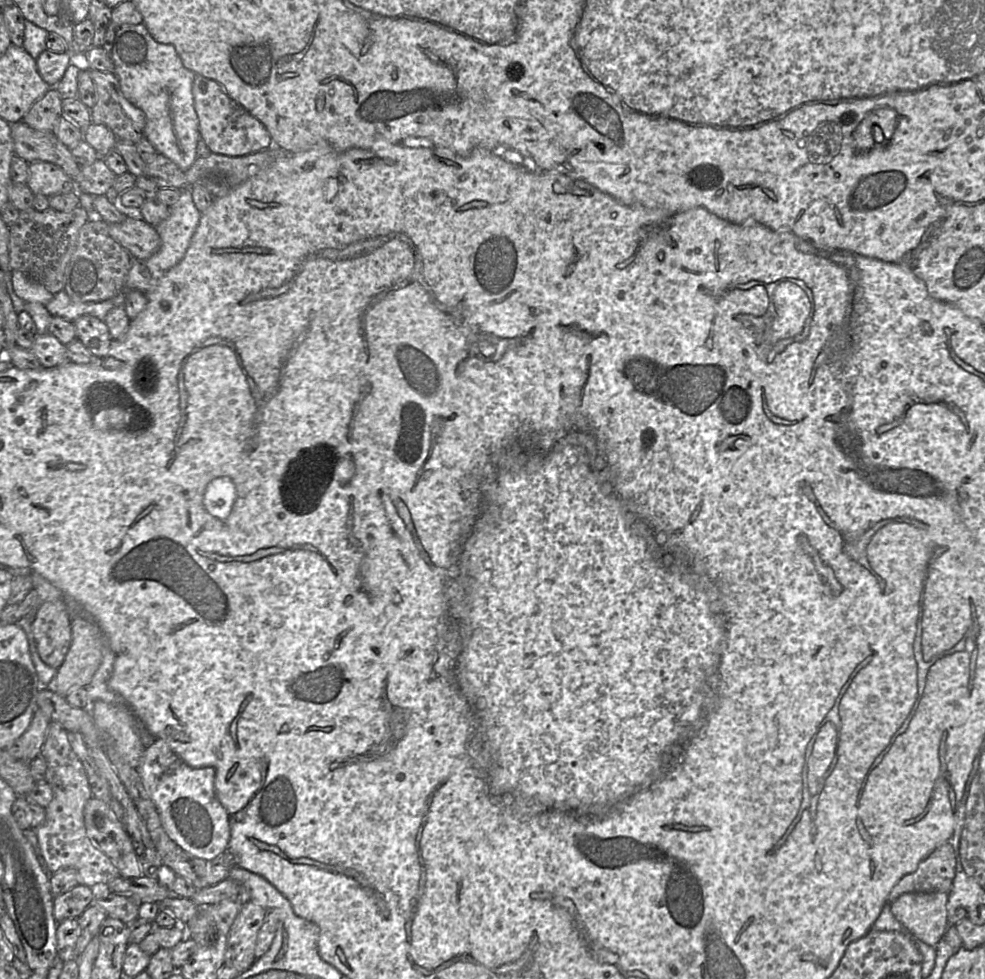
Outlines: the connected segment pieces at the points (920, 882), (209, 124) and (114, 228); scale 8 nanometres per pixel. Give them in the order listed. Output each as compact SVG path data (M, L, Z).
M950 842L932 851L917 866L916 870L904 875L891 889L886 904L893 903L908 892L946 892L952 887L956 870L956 857Z
M196 74L192 92L195 111L199 119L200 137L212 153L240 157L273 146L272 137L266 127L240 104L231 99L218 82Z
M127 216L123 222L108 223L110 236L133 258L145 260L158 251L161 239L155 227L143 219Z

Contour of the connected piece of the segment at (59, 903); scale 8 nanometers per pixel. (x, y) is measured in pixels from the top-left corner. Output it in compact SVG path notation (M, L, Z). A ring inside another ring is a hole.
M78 884L71 890L54 897L53 915L57 922L67 918L78 918L86 908L93 904L96 889Z

